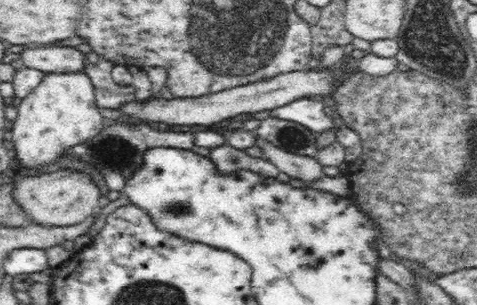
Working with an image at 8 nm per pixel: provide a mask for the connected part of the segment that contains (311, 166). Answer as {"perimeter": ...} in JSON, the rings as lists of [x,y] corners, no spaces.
{"perimeter":[[[255,135],[254,145],[259,147],[263,158],[267,158],[271,163],[279,167],[279,171],[287,173],[292,178],[313,181],[324,175],[321,171],[321,163],[315,157],[298,154],[291,150],[286,150],[277,144]]]}

